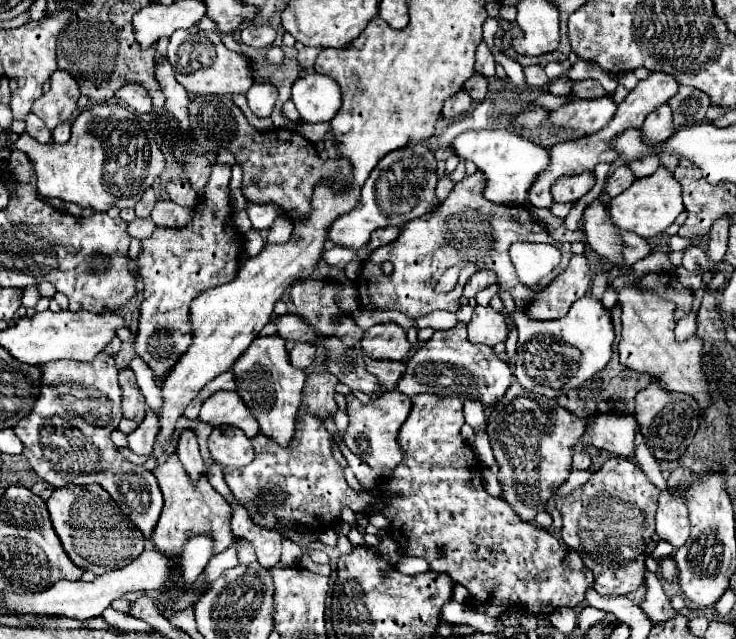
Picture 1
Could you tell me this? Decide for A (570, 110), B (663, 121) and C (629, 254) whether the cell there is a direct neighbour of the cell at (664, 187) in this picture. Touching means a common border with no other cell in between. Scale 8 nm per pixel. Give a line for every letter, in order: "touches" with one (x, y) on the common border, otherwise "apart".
A: apart
B: apart
C: touches (633, 232)

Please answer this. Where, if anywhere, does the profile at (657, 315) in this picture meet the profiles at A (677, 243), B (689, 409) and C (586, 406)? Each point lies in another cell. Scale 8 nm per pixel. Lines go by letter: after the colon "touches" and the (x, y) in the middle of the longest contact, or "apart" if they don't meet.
A: apart
B: touches (679, 392)
C: touches (632, 369)

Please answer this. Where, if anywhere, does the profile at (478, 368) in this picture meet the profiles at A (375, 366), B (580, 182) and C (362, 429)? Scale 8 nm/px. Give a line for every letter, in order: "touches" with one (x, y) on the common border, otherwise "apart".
A: touches (401, 375)
B: apart
C: touches (403, 393)

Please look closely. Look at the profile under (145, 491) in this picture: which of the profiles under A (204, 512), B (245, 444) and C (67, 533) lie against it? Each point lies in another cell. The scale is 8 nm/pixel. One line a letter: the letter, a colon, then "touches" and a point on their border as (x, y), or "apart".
A: touches (162, 506)
B: apart
C: touches (124, 513)

